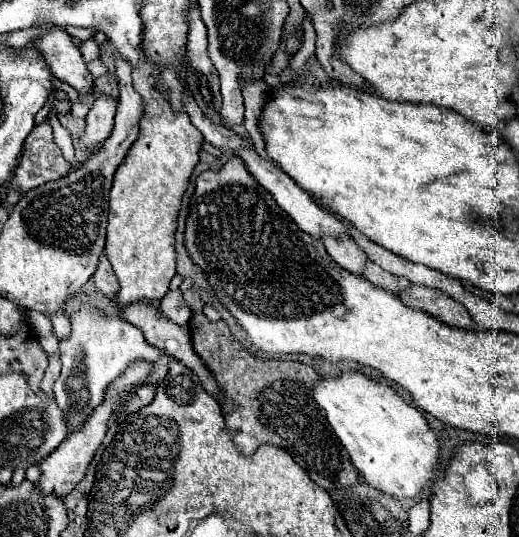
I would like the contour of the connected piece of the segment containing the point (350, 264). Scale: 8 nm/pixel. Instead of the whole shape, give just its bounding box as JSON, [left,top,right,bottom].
[323,236,369,276]

